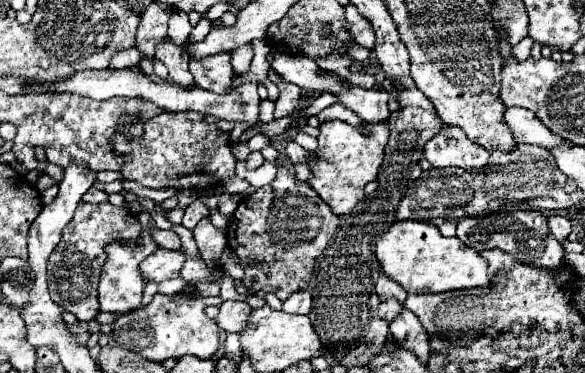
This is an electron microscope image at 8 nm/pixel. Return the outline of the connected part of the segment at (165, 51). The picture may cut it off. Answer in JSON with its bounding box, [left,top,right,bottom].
[156,37,194,87]

